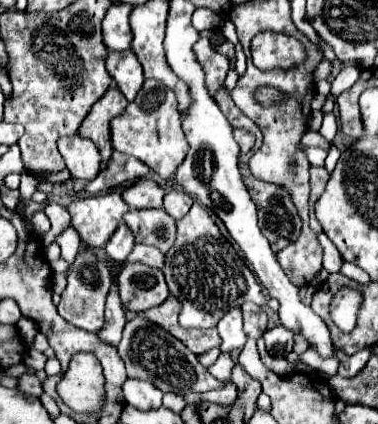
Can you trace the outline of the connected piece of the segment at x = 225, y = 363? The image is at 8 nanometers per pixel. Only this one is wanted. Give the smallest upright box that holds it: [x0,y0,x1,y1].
[209,354,233,384]

